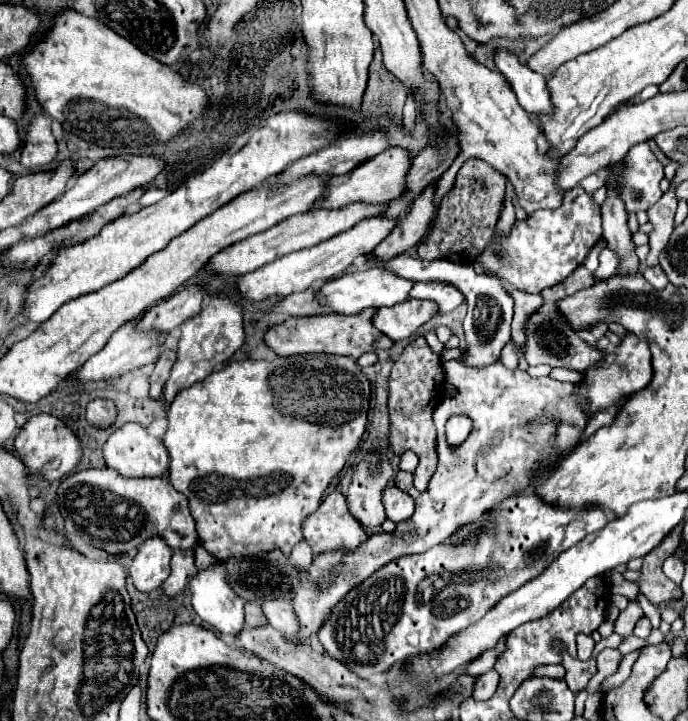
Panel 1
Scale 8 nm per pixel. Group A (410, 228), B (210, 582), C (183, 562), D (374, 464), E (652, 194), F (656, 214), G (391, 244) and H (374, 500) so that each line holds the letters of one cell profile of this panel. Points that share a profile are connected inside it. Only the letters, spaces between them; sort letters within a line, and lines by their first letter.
A G
B
C
D H
E
F

